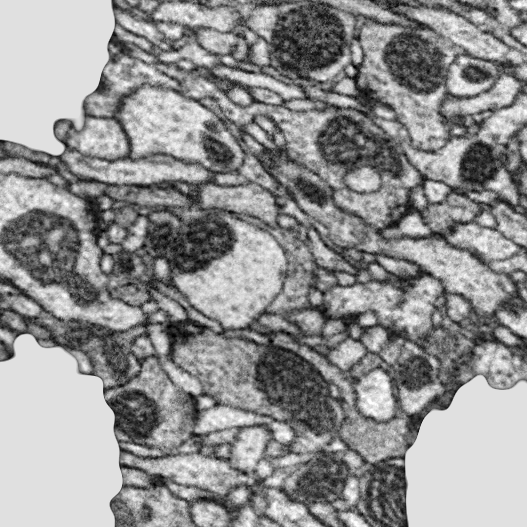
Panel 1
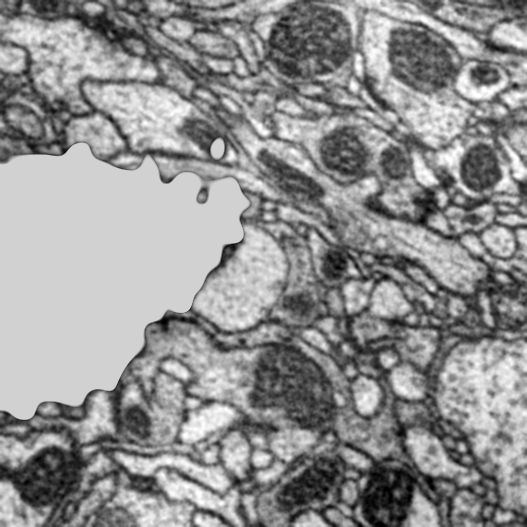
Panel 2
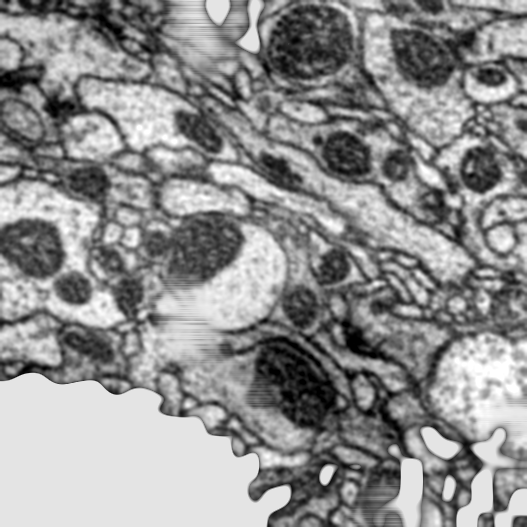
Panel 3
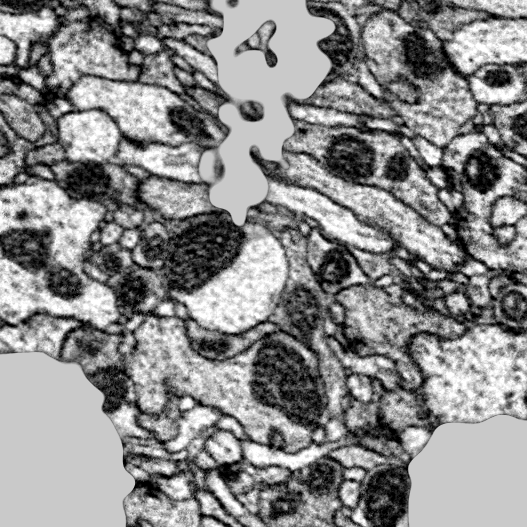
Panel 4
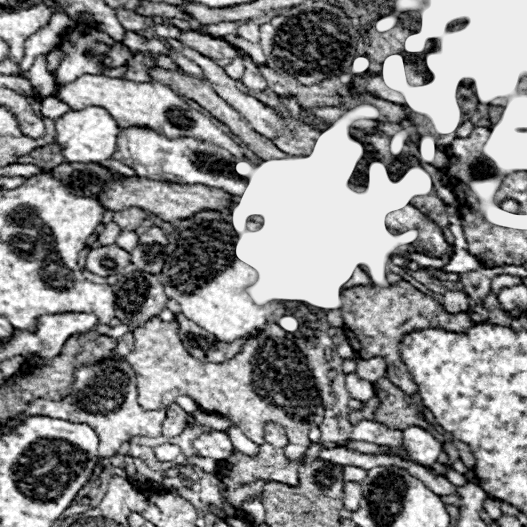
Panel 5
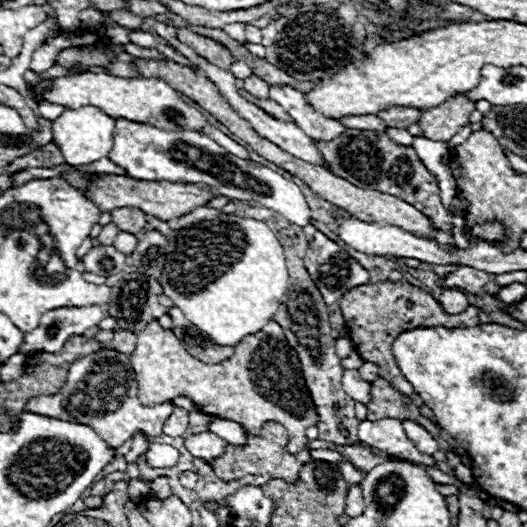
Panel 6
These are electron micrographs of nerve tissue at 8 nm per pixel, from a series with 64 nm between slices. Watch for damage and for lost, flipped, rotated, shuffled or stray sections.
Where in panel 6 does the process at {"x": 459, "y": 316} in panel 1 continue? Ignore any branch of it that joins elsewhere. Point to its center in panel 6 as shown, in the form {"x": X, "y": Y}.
{"x": 454, "y": 301}

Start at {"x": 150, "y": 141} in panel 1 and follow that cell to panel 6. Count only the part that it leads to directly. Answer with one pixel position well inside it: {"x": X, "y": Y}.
{"x": 138, "y": 100}

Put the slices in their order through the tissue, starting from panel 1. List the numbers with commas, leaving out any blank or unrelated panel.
1, 2, 3, 4, 5, 6

